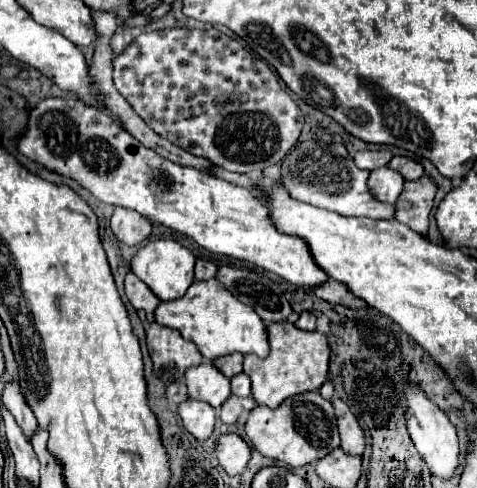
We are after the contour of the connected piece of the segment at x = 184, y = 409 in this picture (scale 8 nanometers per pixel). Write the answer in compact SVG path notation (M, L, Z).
M185 399L177 405L177 413L183 421L183 427L199 441L207 439L213 433L213 423L215 423L215 409L209 403L197 401L197 399Z

